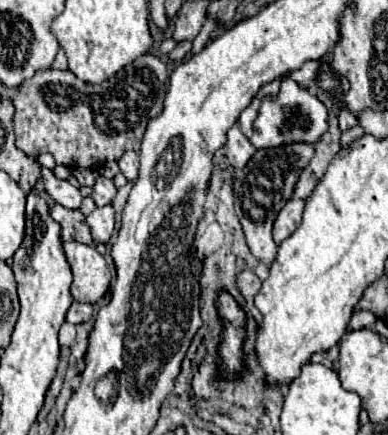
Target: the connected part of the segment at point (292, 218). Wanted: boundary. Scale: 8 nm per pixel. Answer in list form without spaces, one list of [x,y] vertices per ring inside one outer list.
[[[290,199],[282,207],[282,211],[278,213],[278,217],[274,221],[274,241],[276,241],[276,245],[280,245],[286,237],[290,237],[294,233],[294,229],[300,225],[304,205],[306,205],[304,199]]]

